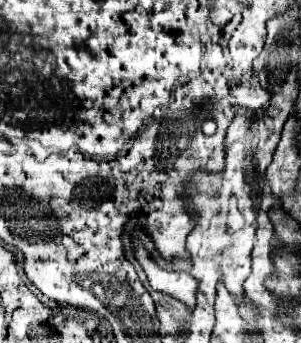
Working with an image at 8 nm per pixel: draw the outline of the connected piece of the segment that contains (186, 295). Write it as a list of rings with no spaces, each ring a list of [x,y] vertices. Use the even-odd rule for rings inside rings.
[[[133,240],[133,252],[137,262],[143,266],[147,280],[153,290],[159,290],[171,298],[183,302],[189,310],[195,308],[195,294],[197,294],[197,280],[191,278],[187,272],[175,272],[159,268],[159,264],[151,258],[151,254],[143,248],[139,240]]]

